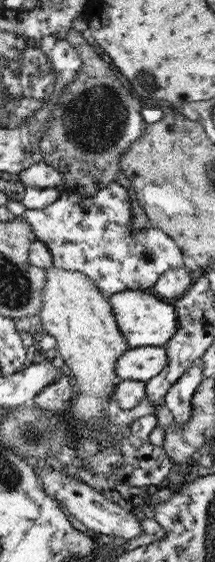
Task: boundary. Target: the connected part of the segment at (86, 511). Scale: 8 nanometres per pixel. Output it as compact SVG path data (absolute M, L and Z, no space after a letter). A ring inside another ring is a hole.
M47 464L41 471L38 470L36 473L41 478L40 483L44 491L53 500L61 502L68 512L81 521L91 532L118 537L123 543L129 542L143 533L140 516L129 505L120 506L117 503L113 503L113 501L104 497L102 493L96 491L93 487L87 485L87 483L69 477L66 469L57 471Z

